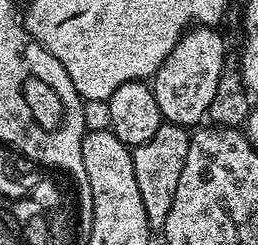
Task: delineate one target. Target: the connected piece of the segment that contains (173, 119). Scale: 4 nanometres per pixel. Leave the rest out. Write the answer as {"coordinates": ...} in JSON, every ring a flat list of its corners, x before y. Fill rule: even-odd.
{"coordinates":[[192,26,183,32,173,53,155,70,153,90,166,122,191,129,206,120,209,105,213,105,217,93,217,81,221,81,221,73,228,62,227,47,217,32,215,27]]}

